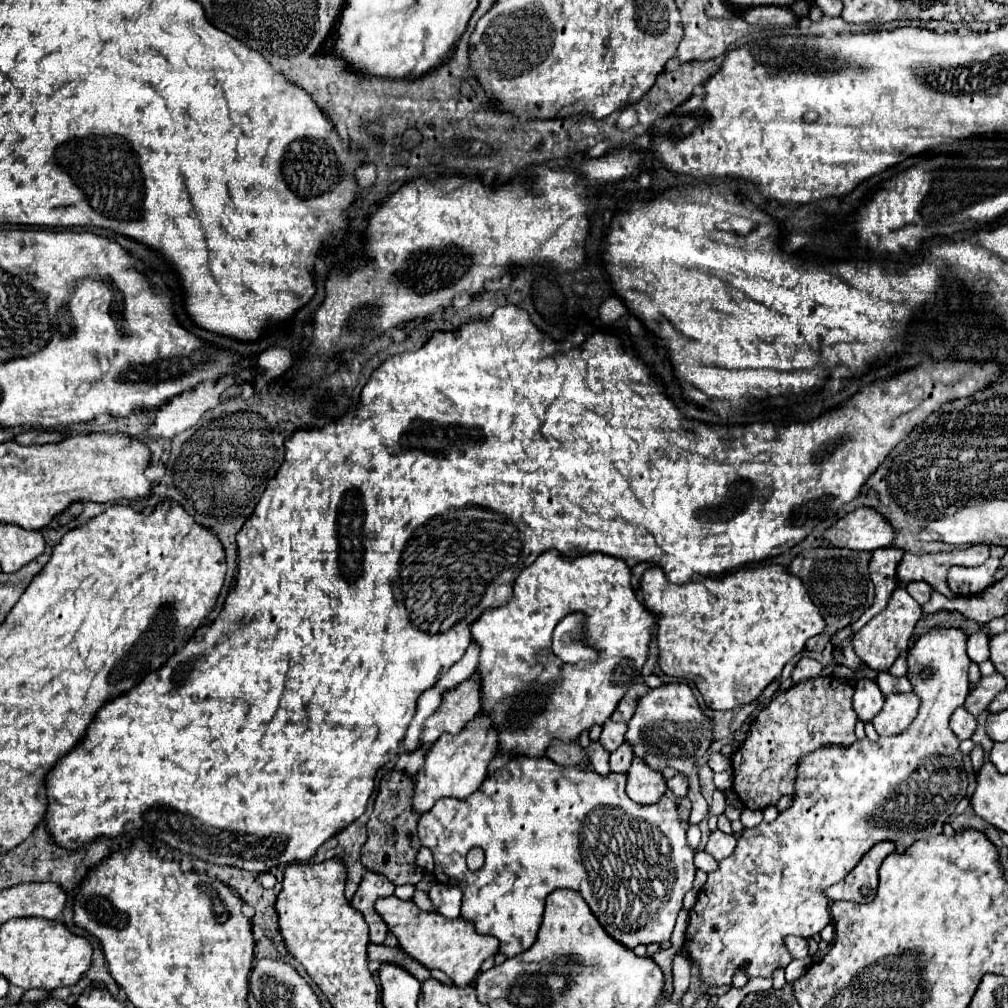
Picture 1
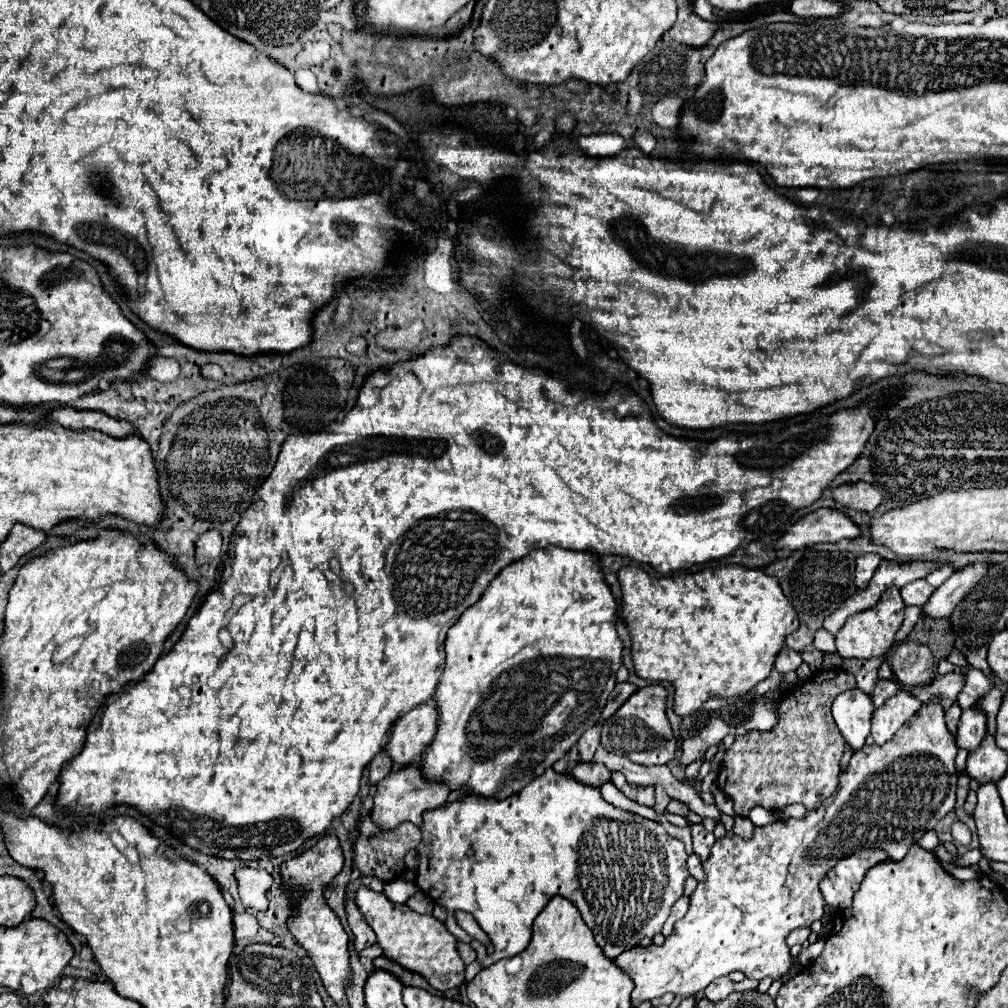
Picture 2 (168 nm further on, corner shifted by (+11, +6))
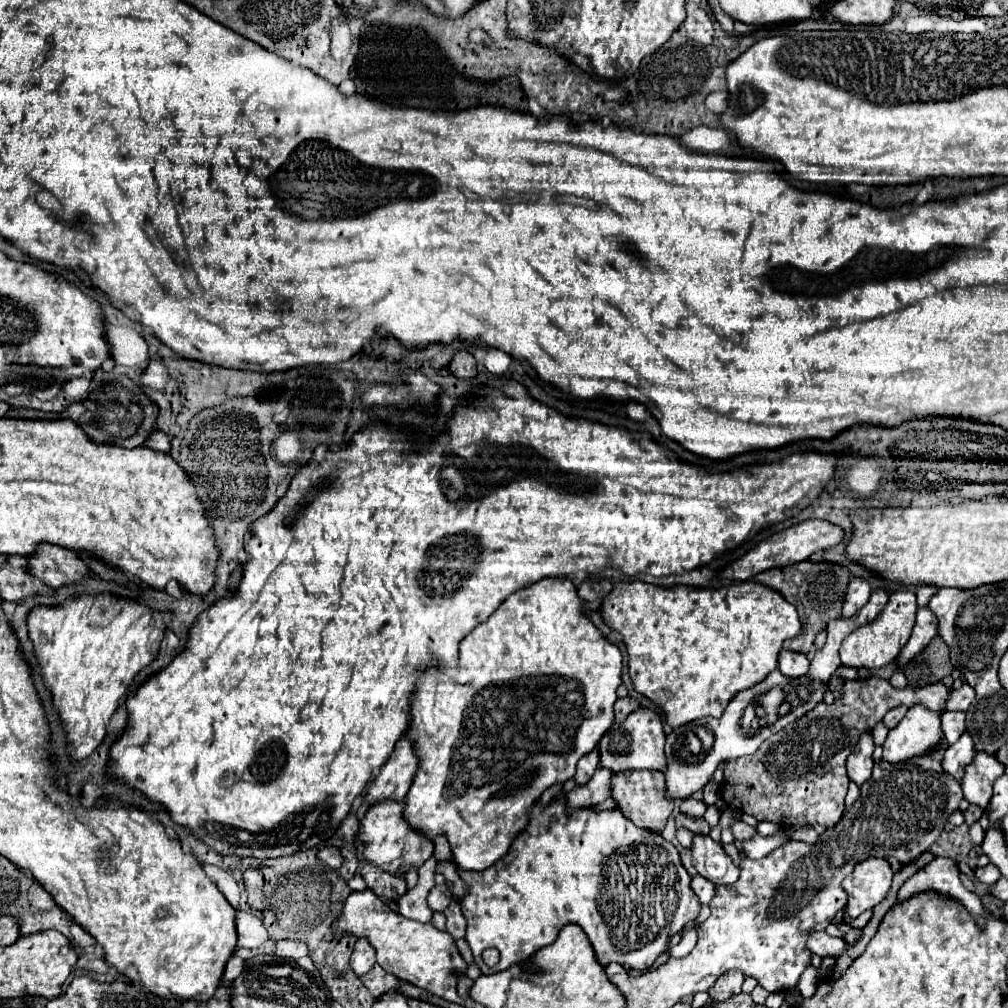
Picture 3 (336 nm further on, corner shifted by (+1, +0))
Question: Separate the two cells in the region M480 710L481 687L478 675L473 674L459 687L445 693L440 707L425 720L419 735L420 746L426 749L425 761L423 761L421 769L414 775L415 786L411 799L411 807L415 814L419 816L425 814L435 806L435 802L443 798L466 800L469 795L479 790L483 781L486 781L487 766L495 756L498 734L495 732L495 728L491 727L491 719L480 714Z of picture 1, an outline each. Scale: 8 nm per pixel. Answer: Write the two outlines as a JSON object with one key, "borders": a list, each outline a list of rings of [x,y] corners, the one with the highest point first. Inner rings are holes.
{"borders":[[[[473,674],[471,678],[461,683],[459,687],[445,693],[440,707],[437,708],[437,711],[434,711],[432,715],[427,717],[419,735],[420,746],[427,750],[431,748],[431,745],[433,745],[442,734],[458,735],[477,714],[480,714],[480,710],[481,687],[478,681],[478,675]]],[[[477,714],[458,735],[442,734],[425,752],[425,761],[414,775],[411,807],[423,815],[443,798],[466,800],[486,781],[489,763],[497,748],[498,734],[491,727],[491,719]]]]}

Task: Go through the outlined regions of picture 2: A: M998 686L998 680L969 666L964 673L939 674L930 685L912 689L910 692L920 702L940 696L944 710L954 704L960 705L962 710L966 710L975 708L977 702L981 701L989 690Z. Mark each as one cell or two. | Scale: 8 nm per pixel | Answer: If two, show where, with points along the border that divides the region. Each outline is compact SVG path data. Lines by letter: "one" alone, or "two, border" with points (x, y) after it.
A: two, border (963, 673), (964, 683), (957, 694), (957, 703)

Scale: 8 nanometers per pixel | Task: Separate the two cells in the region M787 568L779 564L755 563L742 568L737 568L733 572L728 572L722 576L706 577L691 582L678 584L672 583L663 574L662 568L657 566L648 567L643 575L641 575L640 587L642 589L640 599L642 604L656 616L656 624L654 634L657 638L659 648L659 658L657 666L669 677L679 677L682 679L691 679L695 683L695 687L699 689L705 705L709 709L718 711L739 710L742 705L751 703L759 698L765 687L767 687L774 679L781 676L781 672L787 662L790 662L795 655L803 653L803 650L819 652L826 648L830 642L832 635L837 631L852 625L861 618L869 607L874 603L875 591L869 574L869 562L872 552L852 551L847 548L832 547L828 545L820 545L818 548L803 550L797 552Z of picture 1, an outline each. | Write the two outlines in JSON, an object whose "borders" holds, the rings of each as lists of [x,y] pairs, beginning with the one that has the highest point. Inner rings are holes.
{"borders":[[[[824,544],[815,549],[797,552],[795,555],[786,568],[787,572],[800,579],[825,622],[823,631],[808,639],[804,649],[812,652],[823,651],[832,635],[855,623],[874,603],[874,585],[869,574],[872,552],[852,551]]],[[[755,563],[755,565],[748,565],[742,568],[737,568],[733,572],[728,572],[722,576],[706,577],[698,580],[692,580],[691,582],[678,584],[672,583],[663,574],[662,568],[657,566],[648,567],[643,575],[641,575],[640,587],[642,589],[640,599],[642,604],[656,616],[656,624],[654,634],[657,638],[657,645],[659,648],[659,658],[657,666],[660,670],[669,677],[679,677],[682,679],[691,679],[695,683],[695,687],[699,689],[705,705],[709,709],[718,711],[731,711],[739,710],[742,705],[751,703],[759,698],[765,687],[767,687],[774,679],[778,679],[781,676],[781,672],[787,662],[790,662],[795,655],[803,653],[805,643],[811,637],[819,635],[823,628],[825,628],[825,622],[820,615],[819,608],[811,602],[808,595],[808,591],[800,582],[800,579],[795,578],[795,575],[791,575],[787,572],[785,567],[779,564],[767,564]]]]}

